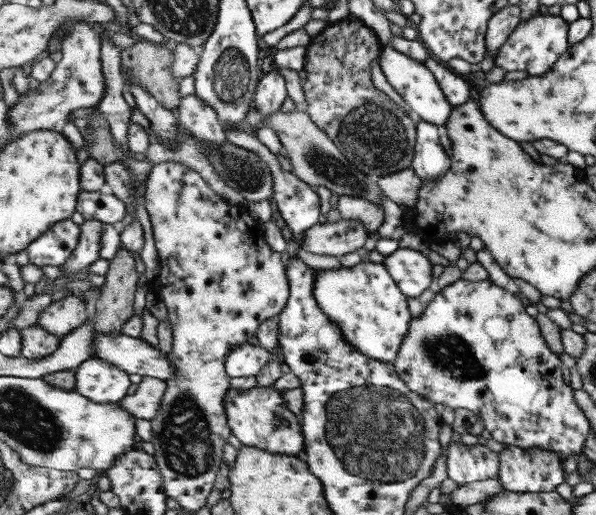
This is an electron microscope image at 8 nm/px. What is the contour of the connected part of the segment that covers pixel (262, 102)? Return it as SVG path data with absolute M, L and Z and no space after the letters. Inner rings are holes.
M271 71L260 79L256 89L255 108L266 116L279 111L287 99L288 87L280 71Z

